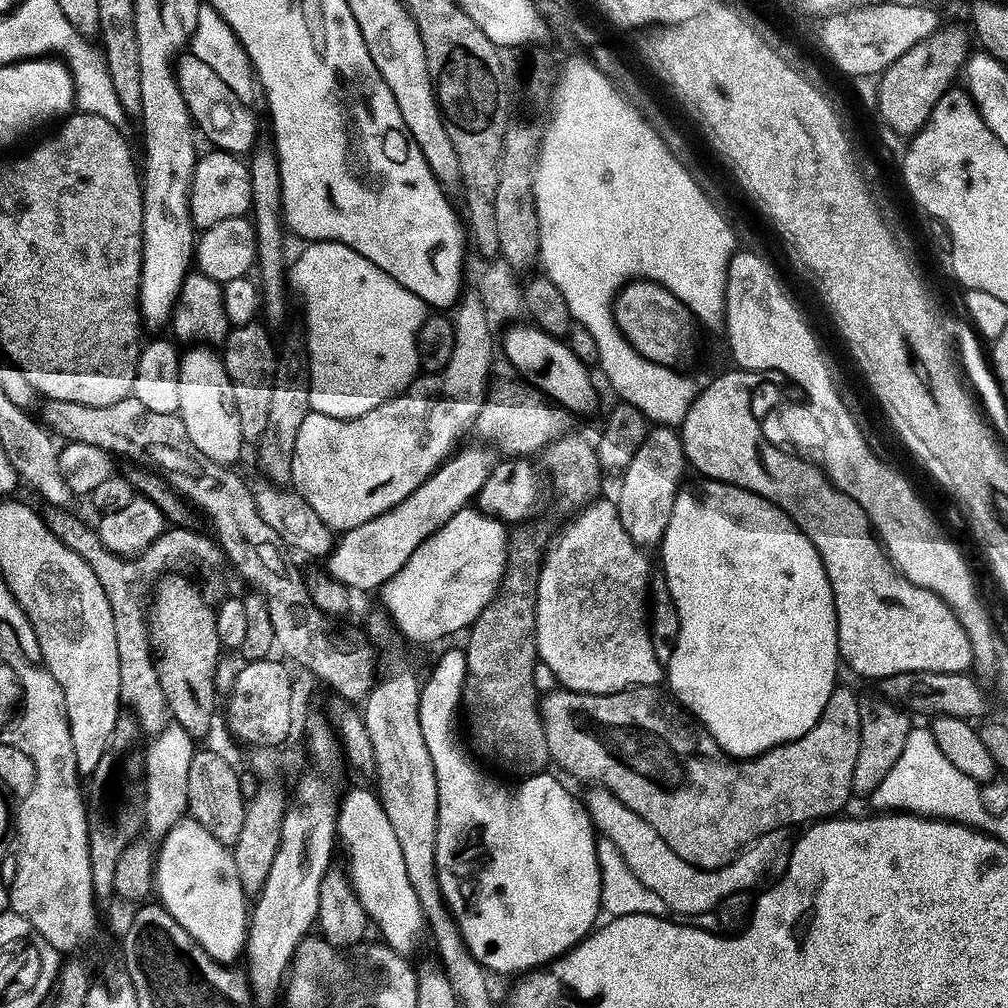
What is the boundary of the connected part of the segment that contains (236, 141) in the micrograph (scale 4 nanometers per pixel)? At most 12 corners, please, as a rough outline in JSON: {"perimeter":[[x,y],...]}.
{"perimeter":[[206,62],[175,65],[193,125],[213,149],[248,154],[256,116]]}

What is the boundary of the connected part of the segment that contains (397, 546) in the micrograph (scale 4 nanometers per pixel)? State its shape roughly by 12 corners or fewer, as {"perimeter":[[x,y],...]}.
{"perimeter":[[491,447],[463,448],[386,514],[343,533],[328,574],[381,589],[479,495]]}

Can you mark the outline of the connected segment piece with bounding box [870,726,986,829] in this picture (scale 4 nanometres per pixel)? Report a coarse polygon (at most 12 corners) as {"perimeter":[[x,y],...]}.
{"perimeter":[[913,727],[873,809],[979,829],[981,785]]}

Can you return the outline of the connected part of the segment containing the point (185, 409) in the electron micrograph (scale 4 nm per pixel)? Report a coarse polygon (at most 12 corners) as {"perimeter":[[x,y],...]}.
{"perimeter":[[219,353],[180,359],[178,415],[194,446],[235,465],[246,441]]}

